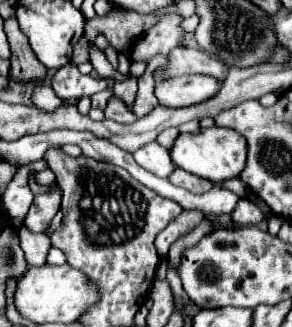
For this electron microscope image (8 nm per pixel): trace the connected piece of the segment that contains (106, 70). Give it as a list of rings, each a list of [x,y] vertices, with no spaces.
[[[91,42],[88,43],[90,52],[90,62],[93,69],[98,73],[100,77],[111,77],[115,81],[123,82],[127,78],[131,78],[131,74],[119,74],[118,71],[113,70],[113,67],[106,59],[106,56],[102,50]]]

